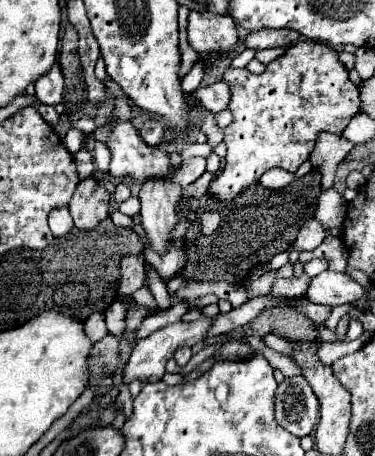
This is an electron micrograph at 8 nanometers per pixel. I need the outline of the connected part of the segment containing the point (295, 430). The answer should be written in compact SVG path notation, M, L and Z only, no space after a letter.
M303 375L285 377L275 391L275 421L297 437L305 437L319 421L319 401Z

